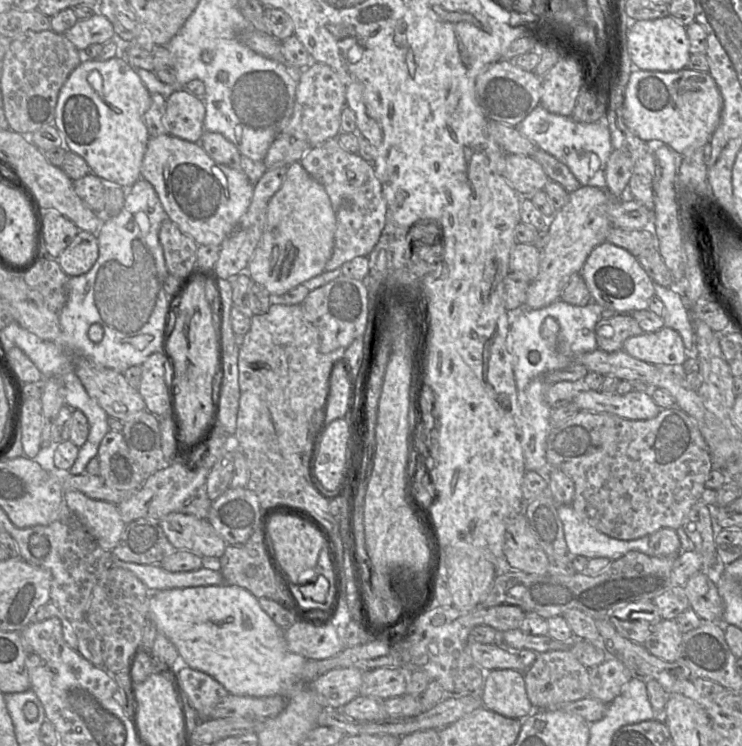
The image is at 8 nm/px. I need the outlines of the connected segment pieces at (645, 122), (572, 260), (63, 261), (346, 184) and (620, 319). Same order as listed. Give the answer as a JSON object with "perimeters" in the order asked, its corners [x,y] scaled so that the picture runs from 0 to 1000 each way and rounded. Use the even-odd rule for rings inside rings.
{"perimeters":[[[[854,92],[842,119],[841,162],[863,186],[889,188],[919,205],[927,197],[950,198],[969,166],[973,142],[970,121],[956,97]]],[[[782,249],[770,257],[764,272],[740,295],[740,324],[729,336],[726,366],[710,389],[708,412],[728,414],[756,399],[768,373],[782,366],[796,336],[811,324],[825,300],[817,290],[821,256],[801,249]]],[[[108,310],[98,324],[77,346],[77,350],[93,371],[101,371],[120,365],[132,343],[131,314]]],[[[454,185],[418,198],[403,217],[438,252],[453,288],[450,332],[438,363],[458,361],[464,353],[480,345],[496,345],[519,304],[523,279],[503,221],[482,206],[464,201]]],[[[829,421],[822,426],[810,426],[802,437],[806,466],[821,473],[838,469],[845,453],[865,446],[868,444],[850,421]]]]}

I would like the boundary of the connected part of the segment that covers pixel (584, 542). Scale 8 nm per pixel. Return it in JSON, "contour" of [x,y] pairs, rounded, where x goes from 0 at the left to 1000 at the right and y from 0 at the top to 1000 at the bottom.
{"contour":[[[751,677],[759,702],[760,720],[770,745],[784,744],[792,749],[814,747],[832,751],[848,739],[880,745],[875,718],[856,724],[834,724],[818,718],[787,698],[770,677]]]}

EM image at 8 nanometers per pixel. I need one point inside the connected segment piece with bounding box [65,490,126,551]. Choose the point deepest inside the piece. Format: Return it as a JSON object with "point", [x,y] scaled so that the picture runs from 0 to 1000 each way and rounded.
{"point":[137,696]}

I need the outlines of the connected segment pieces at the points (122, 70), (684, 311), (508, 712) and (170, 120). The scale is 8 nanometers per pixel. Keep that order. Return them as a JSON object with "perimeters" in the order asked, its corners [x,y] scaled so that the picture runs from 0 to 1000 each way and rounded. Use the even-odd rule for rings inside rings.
{"perimeters":[[[[164,74],[155,75],[143,82],[113,79],[108,87],[94,99],[80,123],[75,139],[73,168],[86,188],[86,197],[92,202],[109,209],[117,217],[121,225],[121,231],[132,236],[143,247],[158,247],[166,252],[175,252],[190,239],[190,224],[198,200],[198,193],[202,186],[201,177],[194,162],[194,155],[202,145],[204,137],[204,125],[191,110],[189,102],[183,97],[183,92],[178,90]]],[[[880,379],[880,382],[884,397],[895,408],[895,437],[912,444],[927,472],[934,472],[937,465],[937,448],[925,402],[910,385],[895,385],[885,379]]],[[[691,897],[655,901],[648,937],[654,949],[689,964],[709,964],[720,952],[710,933],[706,901]]],[[[244,119],[225,131],[221,168],[226,180],[255,190],[268,190],[276,177],[278,143],[274,130]]]]}

